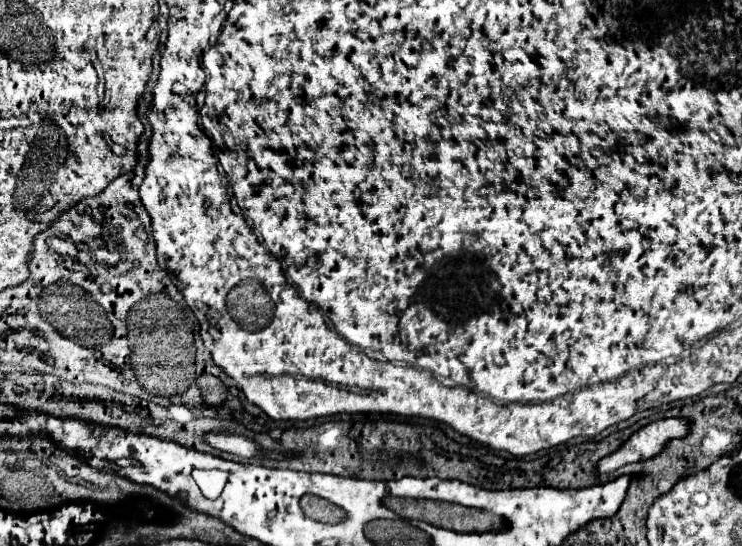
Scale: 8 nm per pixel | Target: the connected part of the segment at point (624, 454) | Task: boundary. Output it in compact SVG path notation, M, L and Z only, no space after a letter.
M667 417L659 419L655 423L645 425L637 433L633 433L615 453L605 455L597 463L597 473L607 475L613 473L627 463L637 463L637 461L647 461L653 455L659 455L665 445L673 439L685 439L689 435L689 423L685 417Z

